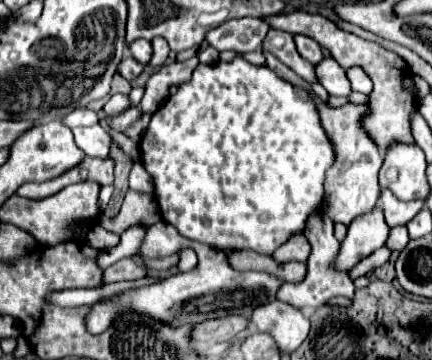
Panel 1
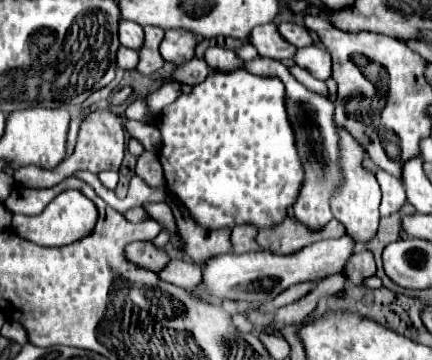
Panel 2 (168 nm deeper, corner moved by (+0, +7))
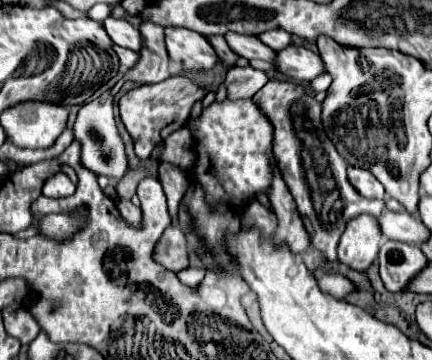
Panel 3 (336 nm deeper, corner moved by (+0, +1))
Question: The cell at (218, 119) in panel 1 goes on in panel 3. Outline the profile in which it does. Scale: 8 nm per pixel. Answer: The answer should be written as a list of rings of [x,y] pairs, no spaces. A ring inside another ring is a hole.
[[[251,99],[215,101],[203,109],[197,125],[197,159],[193,163],[195,181],[207,191],[209,203],[227,203],[241,207],[259,193],[267,193],[271,183],[273,161],[273,127]]]

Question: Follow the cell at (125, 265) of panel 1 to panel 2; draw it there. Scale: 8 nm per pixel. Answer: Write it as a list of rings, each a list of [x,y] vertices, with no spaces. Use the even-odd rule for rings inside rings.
[[[135,241],[135,243],[129,243],[125,247],[125,259],[137,267],[143,267],[143,269],[153,269],[153,271],[161,271],[167,263],[169,263],[169,257],[153,247],[151,243],[141,243],[141,241]]]

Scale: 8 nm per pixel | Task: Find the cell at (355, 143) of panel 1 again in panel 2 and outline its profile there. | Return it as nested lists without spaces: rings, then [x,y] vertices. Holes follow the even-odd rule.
[[[337,127],[337,135],[339,135],[337,165],[339,165],[339,173],[341,173],[341,183],[333,191],[331,211],[333,211],[333,217],[345,225],[347,235],[351,235],[357,243],[367,243],[377,233],[377,225],[379,225],[379,201],[381,201],[379,183],[377,183],[375,175],[363,167],[365,149],[361,149],[361,145],[357,145],[353,135],[349,135],[345,131],[345,127]]]

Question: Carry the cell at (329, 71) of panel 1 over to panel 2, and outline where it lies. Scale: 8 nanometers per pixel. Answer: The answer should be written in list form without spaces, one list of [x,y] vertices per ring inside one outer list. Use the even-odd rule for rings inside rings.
[[[315,45],[311,47],[305,47],[305,49],[299,49],[295,59],[293,59],[299,67],[307,69],[313,77],[321,79],[321,81],[327,81],[331,79],[331,73],[333,73],[333,63],[331,63],[331,57],[327,53],[327,49],[319,49]]]

